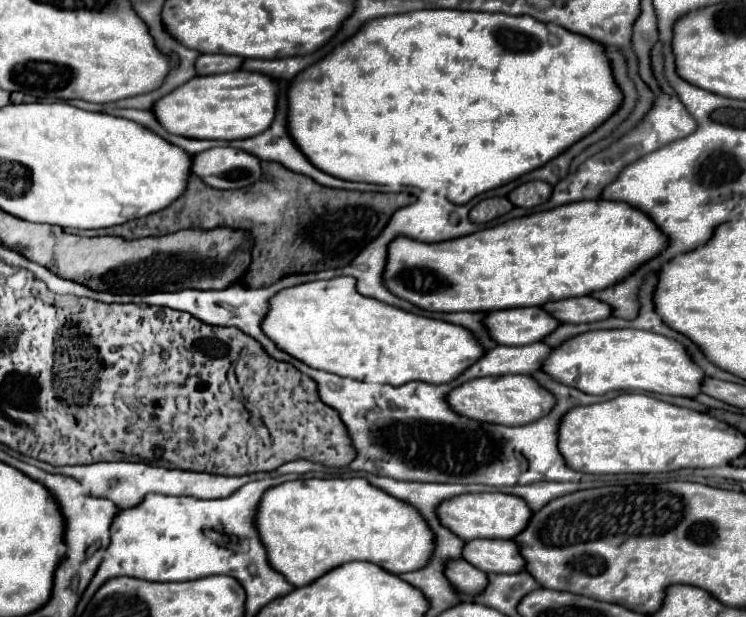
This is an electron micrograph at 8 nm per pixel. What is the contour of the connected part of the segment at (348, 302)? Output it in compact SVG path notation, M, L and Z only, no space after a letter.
M354 277L310 281L278 291L270 299L270 313L266 313L266 317L262 319L262 331L266 331L266 335L274 341L274 345L278 345L278 349L286 351L288 355L306 363L312 369L366 383L386 383L394 387L410 381L424 381L434 385L448 383L484 355L484 349L478 345L468 329L446 321L420 317L398 307L380 303L376 299L362 297L356 291Z

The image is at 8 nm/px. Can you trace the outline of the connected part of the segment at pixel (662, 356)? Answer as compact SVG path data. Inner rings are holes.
M598 329L580 333L554 347L542 361L540 369L562 385L576 387L590 395L634 389L662 395L696 397L704 379L704 371L698 369L678 341L638 329Z

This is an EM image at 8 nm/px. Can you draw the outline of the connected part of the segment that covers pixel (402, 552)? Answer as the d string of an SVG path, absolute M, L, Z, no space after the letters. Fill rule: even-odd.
M360 477L298 479L270 487L262 495L262 501L256 509L256 529L268 553L270 567L284 575L284 579L288 579L294 587L308 585L330 569L348 561L368 561L394 575L416 571L426 565L434 549L434 535L426 527L420 513L412 509L412 505L406 505L404 501L398 501L380 489L374 489L366 479Z

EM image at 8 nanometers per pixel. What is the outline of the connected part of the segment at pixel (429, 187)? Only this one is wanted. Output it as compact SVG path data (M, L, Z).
M436 9L436 11L410 11L394 17L380 17L366 21L352 37L336 45L326 57L314 65L300 71L288 85L288 121L290 135L298 141L298 149L318 165L324 173L340 177L344 181L364 181L376 185L396 187L396 193L407 187L418 187L430 193L438 193L448 201L458 205L468 203L476 195L500 187L508 181L514 181L528 171L542 167L546 161L560 155L566 147L576 143L580 137L594 131L604 123L622 103L622 93L612 77L610 63L604 55L604 49L598 41L588 37L568 33L560 25L540 23L530 15L504 15L504 13L480 13L480 11L454 11L454 9Z

